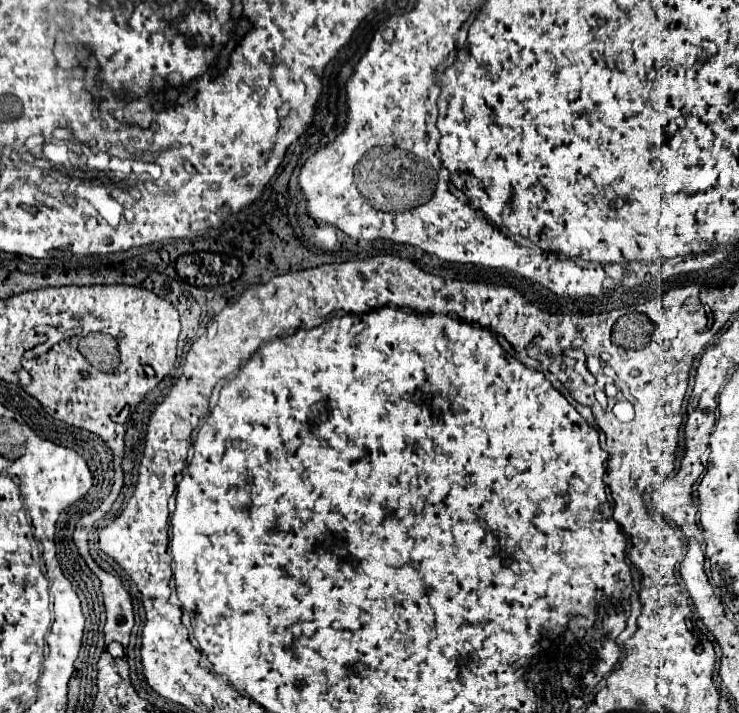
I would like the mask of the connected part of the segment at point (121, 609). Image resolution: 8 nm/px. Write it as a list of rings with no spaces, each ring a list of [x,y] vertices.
[[[76,526],[74,530],[74,542],[90,566],[90,570],[100,578],[102,582],[102,594],[104,594],[104,606],[106,606],[106,623],[104,626],[104,641],[108,645],[112,641],[119,641],[124,634],[127,640],[135,624],[134,606],[132,606],[132,596],[124,588],[122,580],[106,570],[102,570],[90,556],[88,552],[88,536],[83,531],[84,526]]]

